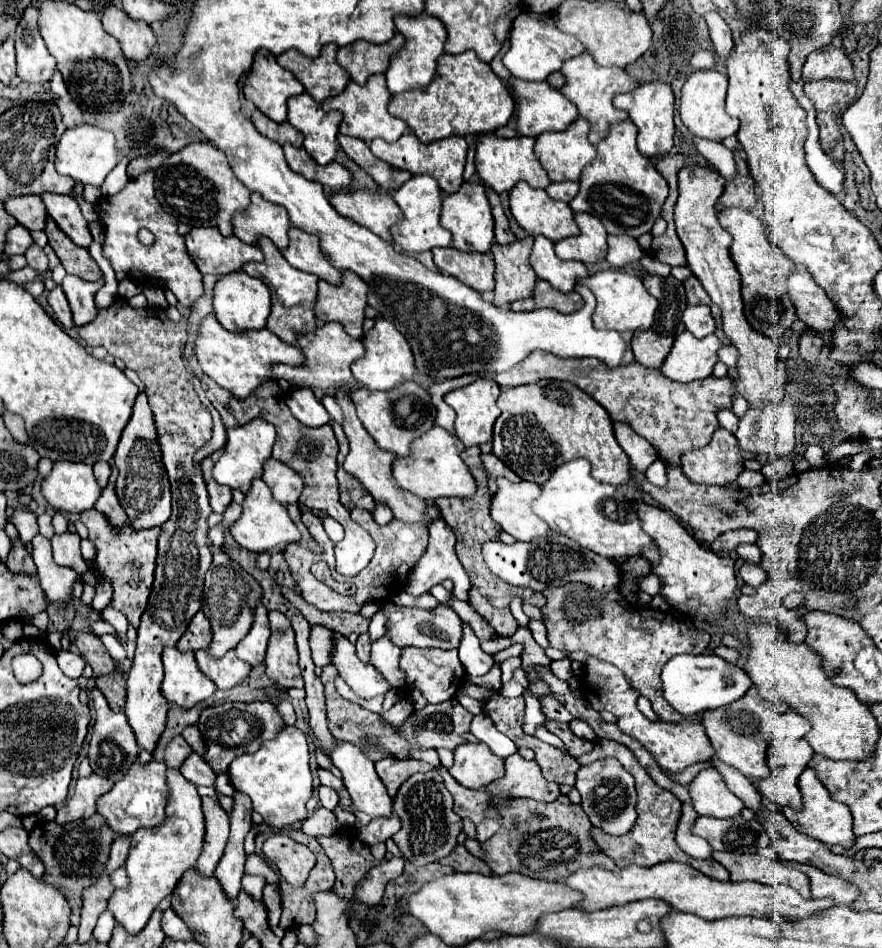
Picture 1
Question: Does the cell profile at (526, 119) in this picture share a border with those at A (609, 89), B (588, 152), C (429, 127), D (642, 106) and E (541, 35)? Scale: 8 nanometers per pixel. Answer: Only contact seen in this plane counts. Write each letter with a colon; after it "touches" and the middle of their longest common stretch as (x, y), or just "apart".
A: touches (571, 101)
B: touches (558, 130)
C: touches (516, 106)
D: apart
E: touches (528, 80)

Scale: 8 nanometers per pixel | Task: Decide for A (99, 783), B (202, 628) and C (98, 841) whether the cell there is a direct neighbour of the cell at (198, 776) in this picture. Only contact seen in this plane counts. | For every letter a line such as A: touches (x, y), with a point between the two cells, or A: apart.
A: apart
B: apart
C: apart

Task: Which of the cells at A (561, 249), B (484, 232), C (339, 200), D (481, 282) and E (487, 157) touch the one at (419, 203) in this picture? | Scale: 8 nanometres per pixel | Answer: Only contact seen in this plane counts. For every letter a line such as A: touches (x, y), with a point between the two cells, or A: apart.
A: apart
B: touches (442, 225)
C: touches (400, 221)
D: touches (441, 247)
E: apart

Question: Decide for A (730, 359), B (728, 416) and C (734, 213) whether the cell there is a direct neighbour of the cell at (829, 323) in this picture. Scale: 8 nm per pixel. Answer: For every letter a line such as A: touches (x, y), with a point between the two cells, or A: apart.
A: apart
B: apart
C: touches (789, 296)

